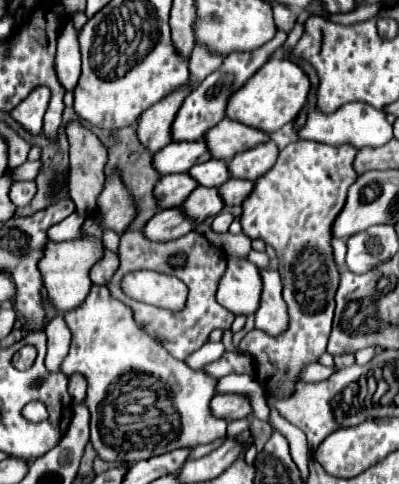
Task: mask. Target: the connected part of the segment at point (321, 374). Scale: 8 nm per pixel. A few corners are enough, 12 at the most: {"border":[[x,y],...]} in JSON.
{"border":[[309,363],[299,373],[301,381],[319,383],[329,379],[337,367]]}

